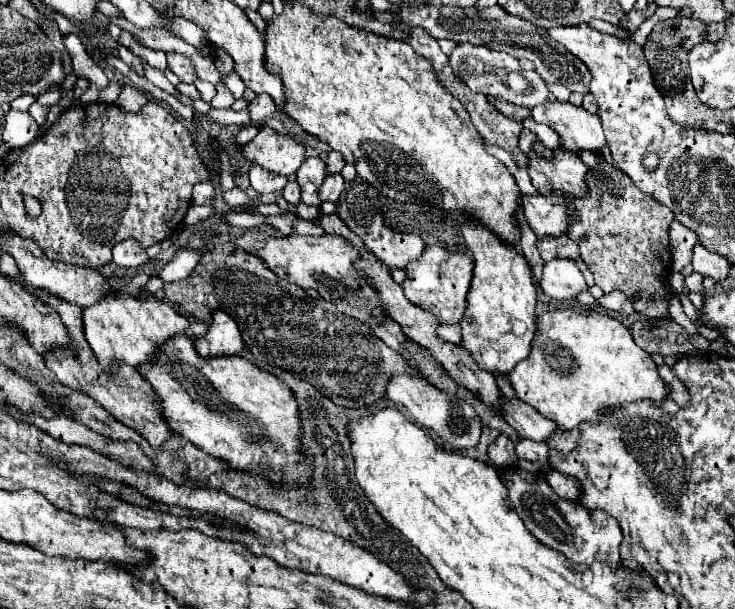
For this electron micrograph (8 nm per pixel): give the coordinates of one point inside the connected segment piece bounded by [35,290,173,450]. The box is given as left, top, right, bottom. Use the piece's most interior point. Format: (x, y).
(125, 394)

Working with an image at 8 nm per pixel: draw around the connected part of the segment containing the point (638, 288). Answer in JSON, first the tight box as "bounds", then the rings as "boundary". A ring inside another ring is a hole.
{"bounds":[567,158,673,320],"boundary":[[[603,158],[601,168],[603,172],[591,170],[587,176],[591,194],[571,198],[571,208],[577,210],[577,214],[571,218],[567,234],[579,244],[595,284],[605,294],[611,290],[621,290],[631,298],[635,292],[641,292],[641,298],[633,302],[635,310],[645,314],[649,320],[667,318],[669,286],[665,284],[665,278],[671,268],[667,230],[673,222],[673,214],[667,206],[655,202],[655,198],[643,194],[631,178],[627,178],[627,174]]]}

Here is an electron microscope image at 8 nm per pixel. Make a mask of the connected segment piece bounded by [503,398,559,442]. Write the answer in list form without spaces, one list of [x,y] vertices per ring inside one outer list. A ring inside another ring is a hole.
[[[513,398],[503,404],[503,418],[509,426],[513,426],[521,438],[531,438],[537,442],[545,442],[549,434],[555,434],[559,426],[547,418],[543,418],[537,410],[527,406],[525,402]]]

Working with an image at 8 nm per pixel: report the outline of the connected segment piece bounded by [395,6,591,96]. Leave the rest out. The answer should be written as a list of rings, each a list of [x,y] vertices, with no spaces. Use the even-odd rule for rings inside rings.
[[[423,6],[423,8],[401,8],[399,12],[395,12],[397,22],[399,24],[407,24],[407,26],[419,26],[423,30],[427,30],[433,38],[447,38],[453,42],[471,42],[471,44],[481,44],[493,50],[501,50],[501,52],[509,52],[515,58],[527,58],[535,64],[535,70],[539,72],[539,76],[549,82],[549,84],[563,84],[567,86],[571,92],[579,92],[579,94],[587,94],[589,92],[589,82],[591,82],[591,72],[583,66],[583,62],[579,62],[579,58],[575,58],[571,52],[565,52],[563,48],[553,48],[553,42],[549,36],[545,36],[547,32],[543,28],[537,28],[535,24],[521,20],[517,16],[507,14],[501,6],[491,6],[485,10],[477,10],[475,6],[471,8],[455,8],[455,6]]]

